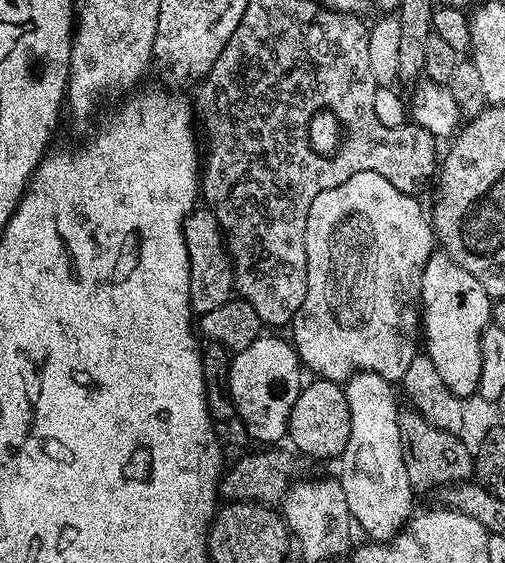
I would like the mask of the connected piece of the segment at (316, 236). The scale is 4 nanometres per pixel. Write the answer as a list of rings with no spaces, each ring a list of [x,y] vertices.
[[[373,171],[366,173],[354,173],[350,181],[342,181],[342,185],[334,185],[334,189],[326,189],[314,197],[310,205],[310,213],[306,217],[306,265],[308,266],[308,284],[306,285],[306,297],[298,309],[296,318],[290,324],[290,342],[300,356],[300,362],[305,368],[313,372],[313,376],[321,379],[335,379],[347,381],[353,375],[361,371],[378,373],[378,377],[389,381],[403,380],[406,369],[410,369],[410,361],[418,353],[416,342],[422,339],[422,304],[420,302],[420,290],[422,289],[422,273],[426,269],[428,259],[434,253],[434,232],[429,216],[420,208],[419,198],[416,195],[402,193],[402,189],[394,189],[386,177],[382,177]]]

